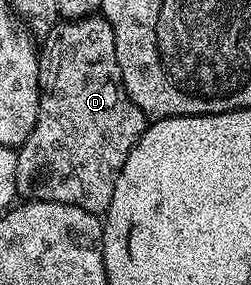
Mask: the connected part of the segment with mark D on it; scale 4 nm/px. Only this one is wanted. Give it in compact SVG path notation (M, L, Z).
M103 16L58 21L49 34L44 35L39 61L41 64L39 116L31 136L27 136L27 140L17 150L16 193L25 200L71 204L92 214L104 215L113 203L119 172L127 156L131 156L147 125L145 114L135 104L135 100L131 100L123 84L115 32Z

